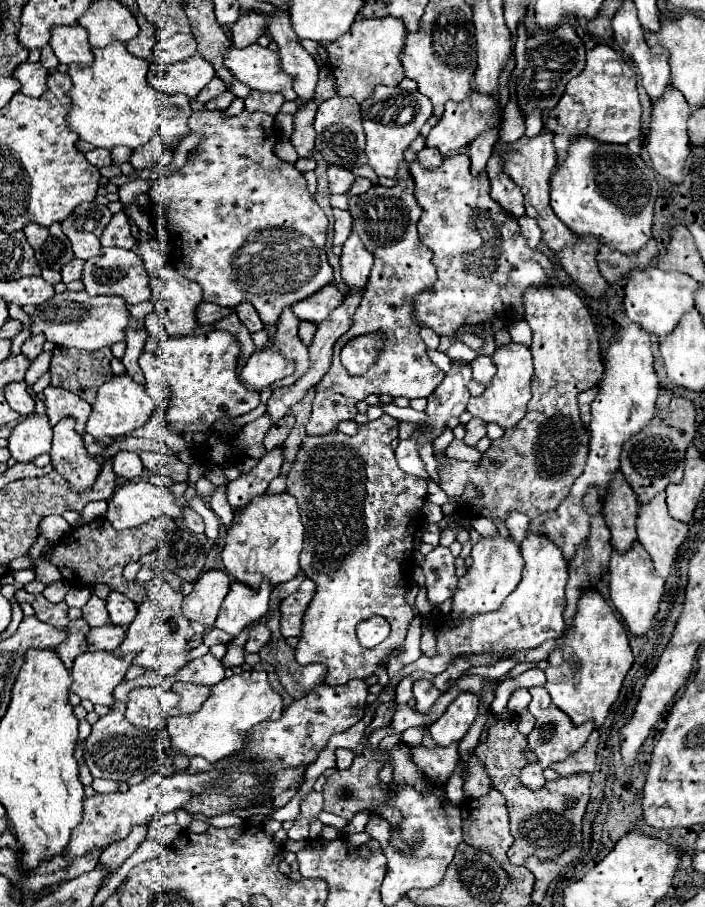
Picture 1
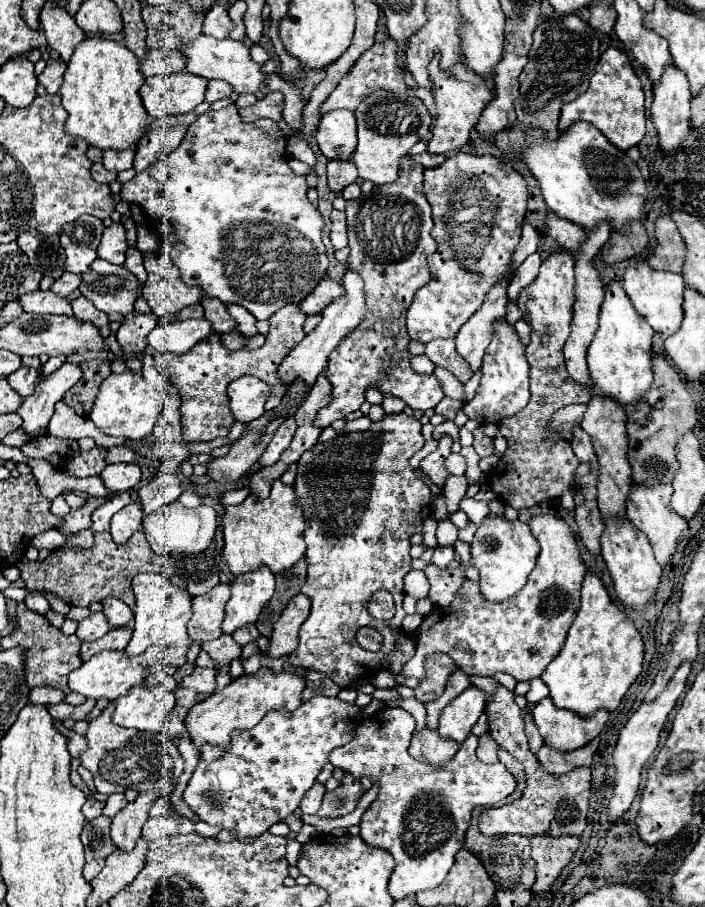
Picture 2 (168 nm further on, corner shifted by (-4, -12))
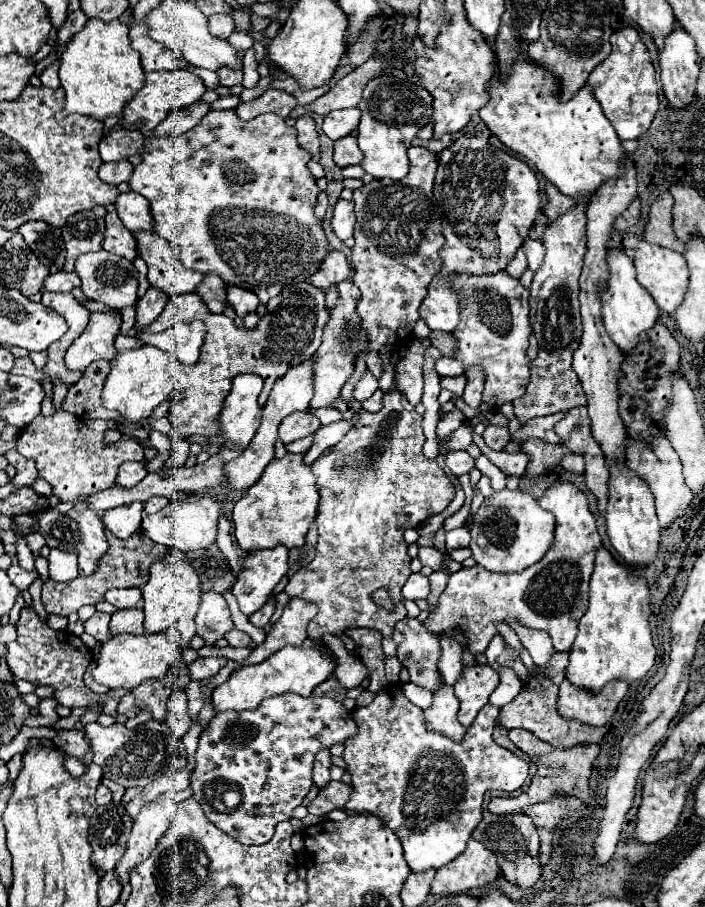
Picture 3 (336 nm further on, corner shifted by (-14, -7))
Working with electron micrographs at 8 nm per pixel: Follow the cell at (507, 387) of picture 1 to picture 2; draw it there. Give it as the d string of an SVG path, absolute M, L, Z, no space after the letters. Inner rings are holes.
M499 318L493 324L493 340L483 356L483 372L475 398L463 406L463 412L469 418L475 418L479 424L499 424L503 418L519 412L529 402L529 364L525 358L525 346L519 342L515 328Z

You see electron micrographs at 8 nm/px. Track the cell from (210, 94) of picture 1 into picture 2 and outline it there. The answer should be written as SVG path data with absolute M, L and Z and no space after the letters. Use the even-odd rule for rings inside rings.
M211 80L207 84L207 92L205 92L205 100L207 102L215 102L219 98L227 98L233 92L233 88L227 82L219 82L219 80Z

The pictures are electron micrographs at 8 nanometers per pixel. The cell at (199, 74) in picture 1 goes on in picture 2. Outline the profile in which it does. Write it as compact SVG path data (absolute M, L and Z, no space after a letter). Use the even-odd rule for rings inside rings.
M189 72L145 78L139 88L143 108L151 118L187 114L205 100L207 80Z

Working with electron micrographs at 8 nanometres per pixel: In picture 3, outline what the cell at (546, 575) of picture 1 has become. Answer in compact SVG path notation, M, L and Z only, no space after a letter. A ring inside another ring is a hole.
M559 481L553 483L547 493L539 499L539 505L547 509L549 513L555 515L555 543L547 551L547 555L529 567L527 571L521 571L519 575L503 575L503 573L491 573L481 565L475 565L471 569L459 569L449 577L449 583L445 591L439 597L439 605L431 615L425 619L425 627L443 639L453 639L457 641L463 651L469 651L471 655L485 653L489 641L497 635L497 625L499 623L509 623L517 621L519 625L527 629L539 629L547 631L553 639L553 647L557 651L569 651L573 645L573 639L577 635L577 623L587 611L587 599L589 599L589 579L593 573L593 561L595 553L601 547L601 537L597 533L597 523L595 517L589 511L585 495L569 481Z

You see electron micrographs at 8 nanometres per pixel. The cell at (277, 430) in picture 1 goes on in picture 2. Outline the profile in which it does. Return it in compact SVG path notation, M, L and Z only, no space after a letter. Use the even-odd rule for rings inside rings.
M285 418L283 424L277 428L277 432L273 434L271 442L267 444L265 452L261 454L261 460L259 460L259 466L271 466L279 460L281 452L291 444L293 440L293 434L295 434L295 418Z

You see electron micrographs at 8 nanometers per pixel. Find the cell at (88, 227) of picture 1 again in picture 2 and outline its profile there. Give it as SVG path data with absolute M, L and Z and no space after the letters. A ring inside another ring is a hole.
M81 216L61 232L61 248L65 250L67 272L87 272L97 258L97 246L103 236L103 224L95 216Z

